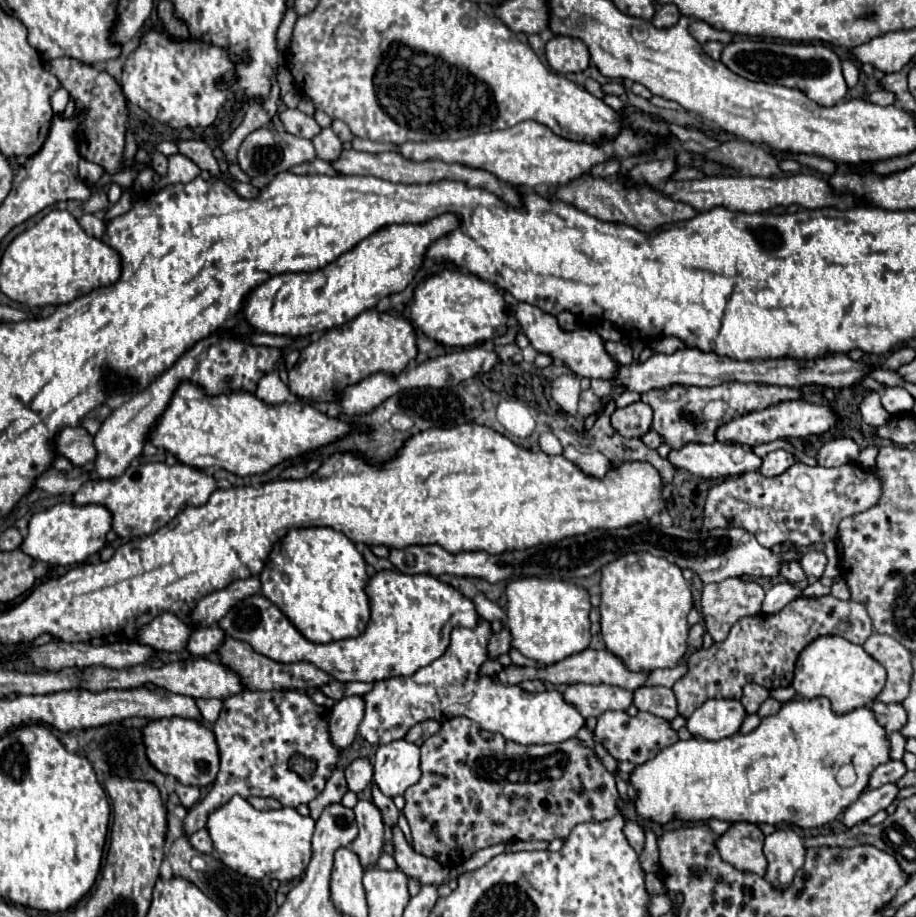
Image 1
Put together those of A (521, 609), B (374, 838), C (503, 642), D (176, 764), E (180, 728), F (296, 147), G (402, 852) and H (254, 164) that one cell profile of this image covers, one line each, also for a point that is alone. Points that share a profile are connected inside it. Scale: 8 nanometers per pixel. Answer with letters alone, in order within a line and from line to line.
A
B
C
D E
F H
G

